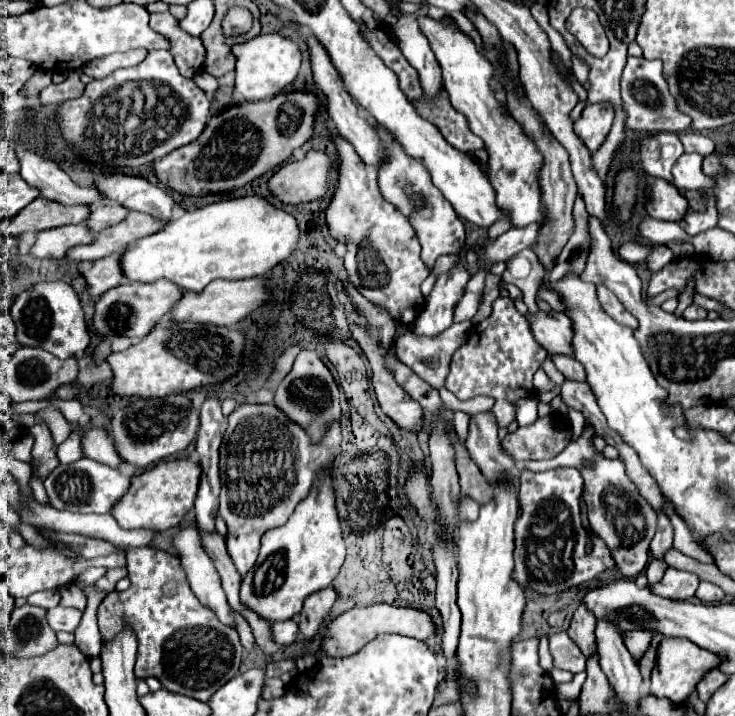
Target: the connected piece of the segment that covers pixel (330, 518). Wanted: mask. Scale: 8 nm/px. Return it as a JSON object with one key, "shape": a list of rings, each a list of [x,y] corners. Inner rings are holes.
{"shape":[[[321,476],[319,480],[315,480],[313,492],[303,502],[297,504],[297,508],[291,514],[291,518],[287,520],[287,524],[267,530],[263,534],[259,558],[257,558],[255,566],[243,576],[239,598],[249,610],[253,610],[255,614],[259,614],[265,620],[277,622],[277,620],[297,618],[303,608],[303,600],[311,592],[325,588],[337,576],[343,560],[345,560],[345,544],[343,544],[343,536],[341,536],[341,522],[339,522],[339,516],[335,510],[333,484],[331,484],[329,476]]]}

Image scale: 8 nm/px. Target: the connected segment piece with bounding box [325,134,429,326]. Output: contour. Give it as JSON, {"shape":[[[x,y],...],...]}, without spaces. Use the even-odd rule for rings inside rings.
{"shape":[[[331,134],[331,140],[339,156],[337,188],[325,210],[325,222],[329,234],[347,244],[343,258],[345,274],[349,282],[371,304],[391,312],[391,318],[407,326],[423,312],[425,298],[421,294],[421,282],[429,276],[427,264],[421,260],[421,246],[417,236],[407,224],[407,218],[387,204],[377,186],[377,168],[367,166],[355,152],[355,148],[339,134]]]}

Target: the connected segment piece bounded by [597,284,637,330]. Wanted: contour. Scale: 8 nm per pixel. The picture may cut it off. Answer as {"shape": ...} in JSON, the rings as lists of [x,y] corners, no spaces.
{"shape":[[[597,284],[597,298],[599,298],[603,310],[605,310],[611,318],[615,318],[615,320],[621,322],[621,324],[627,324],[627,326],[633,328],[633,330],[637,328],[635,316],[631,316],[631,314],[623,308],[623,304],[617,300],[617,296],[615,296],[607,286]]]}

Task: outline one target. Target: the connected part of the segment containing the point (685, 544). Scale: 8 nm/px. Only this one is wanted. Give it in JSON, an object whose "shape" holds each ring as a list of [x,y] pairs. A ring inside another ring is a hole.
{"shape":[[[667,502],[667,514],[671,516],[671,524],[675,524],[675,542],[673,542],[673,546],[679,550],[679,552],[683,552],[683,554],[687,554],[687,556],[691,556],[691,558],[695,558],[695,560],[699,560],[699,562],[705,562],[705,564],[713,564],[715,560],[713,560],[713,556],[707,552],[707,550],[703,550],[703,546],[699,546],[693,538],[691,538],[691,532],[689,532],[689,528],[687,528],[687,524],[677,516],[677,512],[673,510],[673,506]]]}

